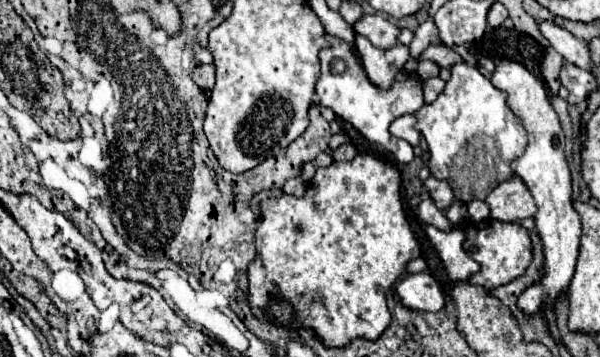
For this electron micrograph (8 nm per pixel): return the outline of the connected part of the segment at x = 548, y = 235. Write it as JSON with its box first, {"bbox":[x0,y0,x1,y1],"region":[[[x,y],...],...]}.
{"bbox":[491,57,581,315],"region":[[[497,57],[495,59],[495,71],[491,73],[491,83],[502,91],[507,91],[507,105],[515,113],[515,117],[521,121],[529,135],[527,149],[521,157],[517,157],[511,167],[515,175],[523,179],[527,189],[531,191],[535,203],[537,203],[537,231],[545,247],[545,263],[541,269],[541,281],[531,285],[517,301],[517,305],[523,309],[525,315],[533,315],[537,311],[553,311],[557,297],[565,291],[565,287],[571,283],[575,261],[579,255],[579,237],[581,237],[581,221],[577,211],[571,203],[571,173],[565,159],[565,135],[561,129],[561,123],[557,119],[557,113],[553,111],[549,103],[549,95],[545,91],[545,85],[541,79],[537,79],[533,73],[529,73],[521,63]]]}

